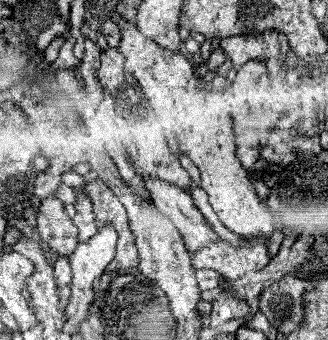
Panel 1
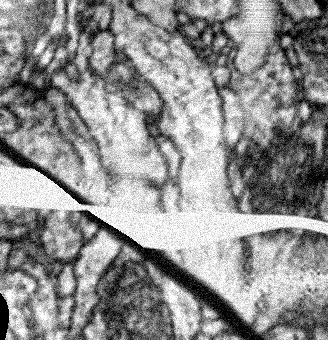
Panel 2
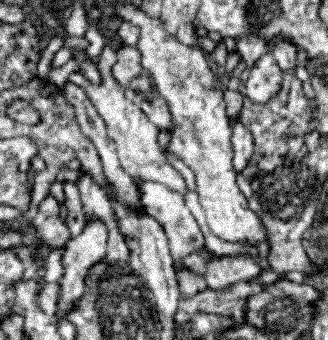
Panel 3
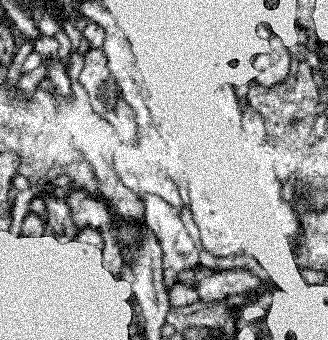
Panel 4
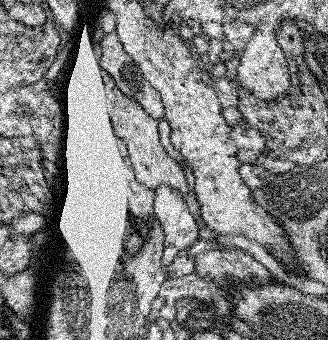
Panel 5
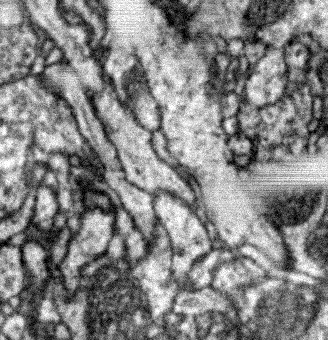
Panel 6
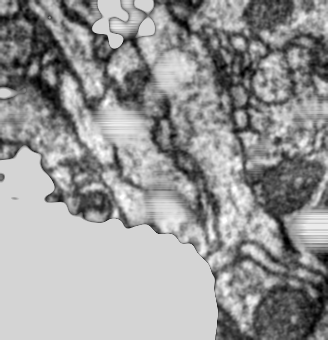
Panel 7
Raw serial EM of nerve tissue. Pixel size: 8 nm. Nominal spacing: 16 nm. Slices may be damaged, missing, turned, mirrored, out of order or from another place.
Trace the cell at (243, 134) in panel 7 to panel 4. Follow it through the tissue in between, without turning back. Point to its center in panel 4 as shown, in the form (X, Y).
(254, 130)

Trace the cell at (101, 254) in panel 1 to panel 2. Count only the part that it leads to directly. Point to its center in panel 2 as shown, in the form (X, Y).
(96, 255)

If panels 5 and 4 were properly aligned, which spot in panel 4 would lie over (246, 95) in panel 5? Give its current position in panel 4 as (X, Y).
(254, 85)

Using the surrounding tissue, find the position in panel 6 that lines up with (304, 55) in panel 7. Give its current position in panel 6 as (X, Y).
(303, 53)

